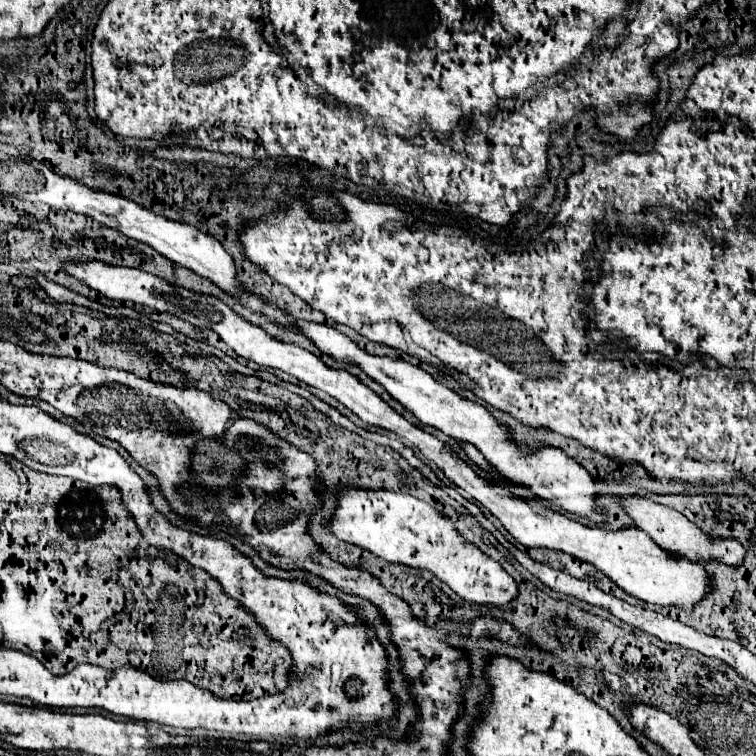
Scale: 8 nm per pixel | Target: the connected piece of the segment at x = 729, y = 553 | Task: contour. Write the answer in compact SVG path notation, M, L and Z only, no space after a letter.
M616 496L616 500L620 502L622 510L636 522L636 526L640 530L644 530L662 548L676 550L676 552L680 552L692 560L718 558L718 560L732 564L732 566L738 566L744 560L744 548L740 542L736 542L736 540L710 540L696 524L692 524L686 516L682 516L680 512L676 512L668 506L656 504L644 496Z

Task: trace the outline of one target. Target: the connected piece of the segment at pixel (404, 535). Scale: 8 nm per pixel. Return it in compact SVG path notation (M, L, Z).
M344 488L340 506L334 512L332 532L340 540L370 550L374 556L380 556L386 562L430 570L466 602L504 606L518 592L514 578L506 574L496 560L482 554L474 544L466 542L454 524L434 506L406 494Z

